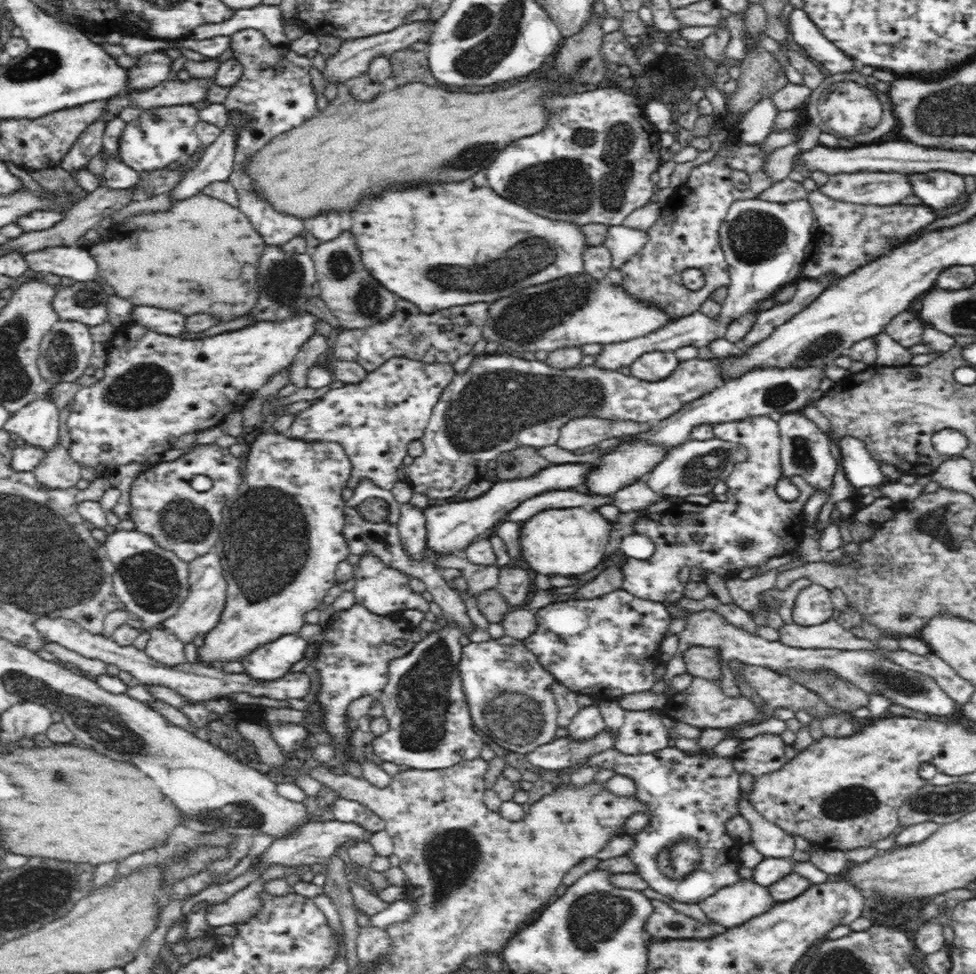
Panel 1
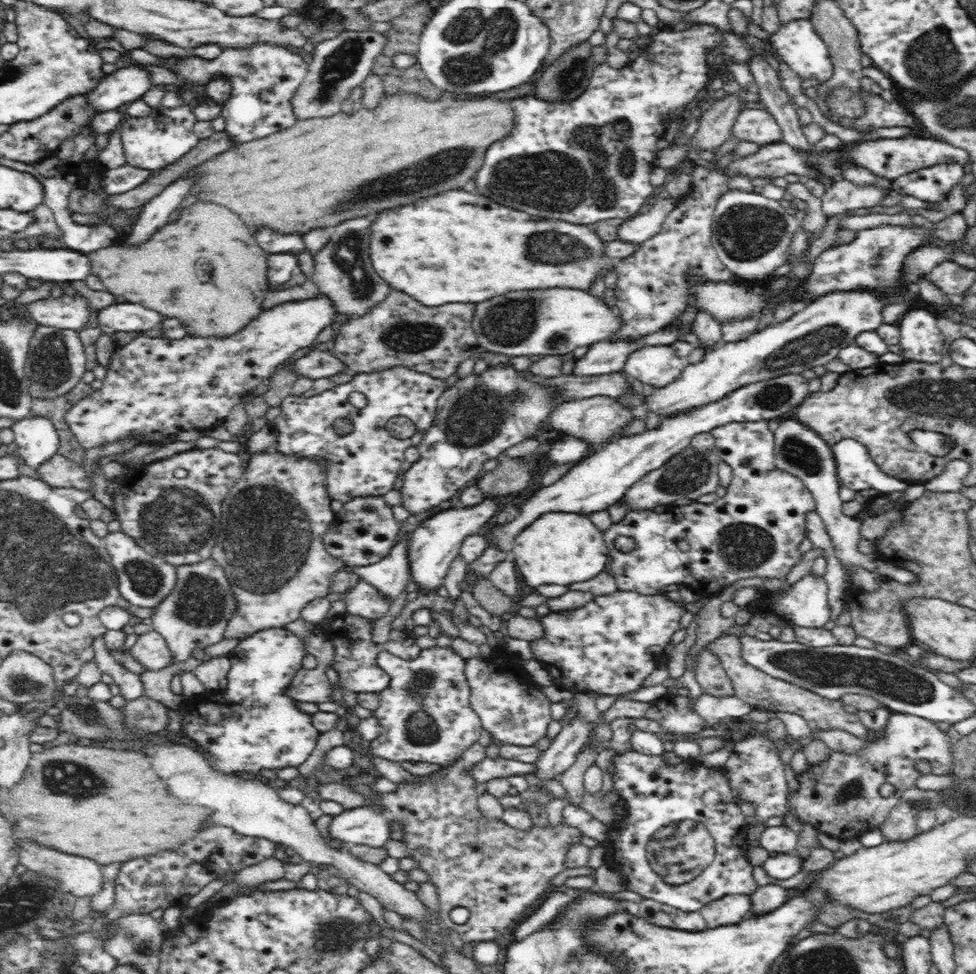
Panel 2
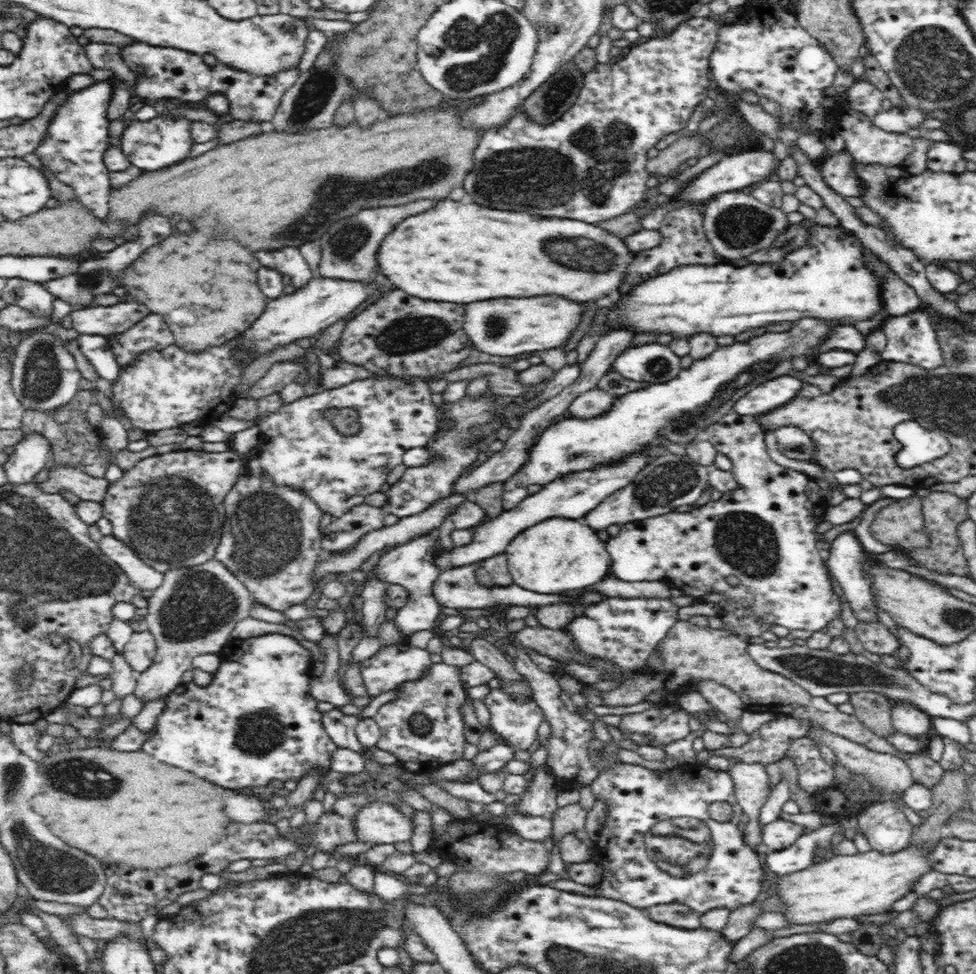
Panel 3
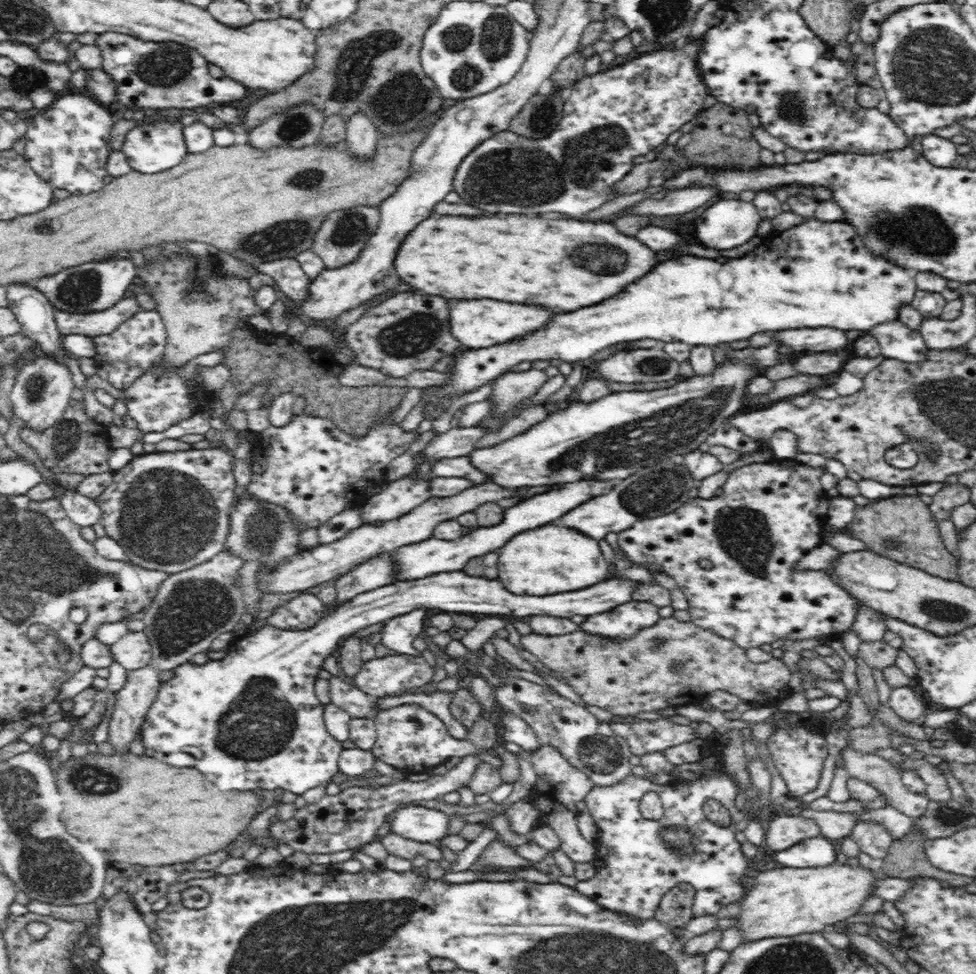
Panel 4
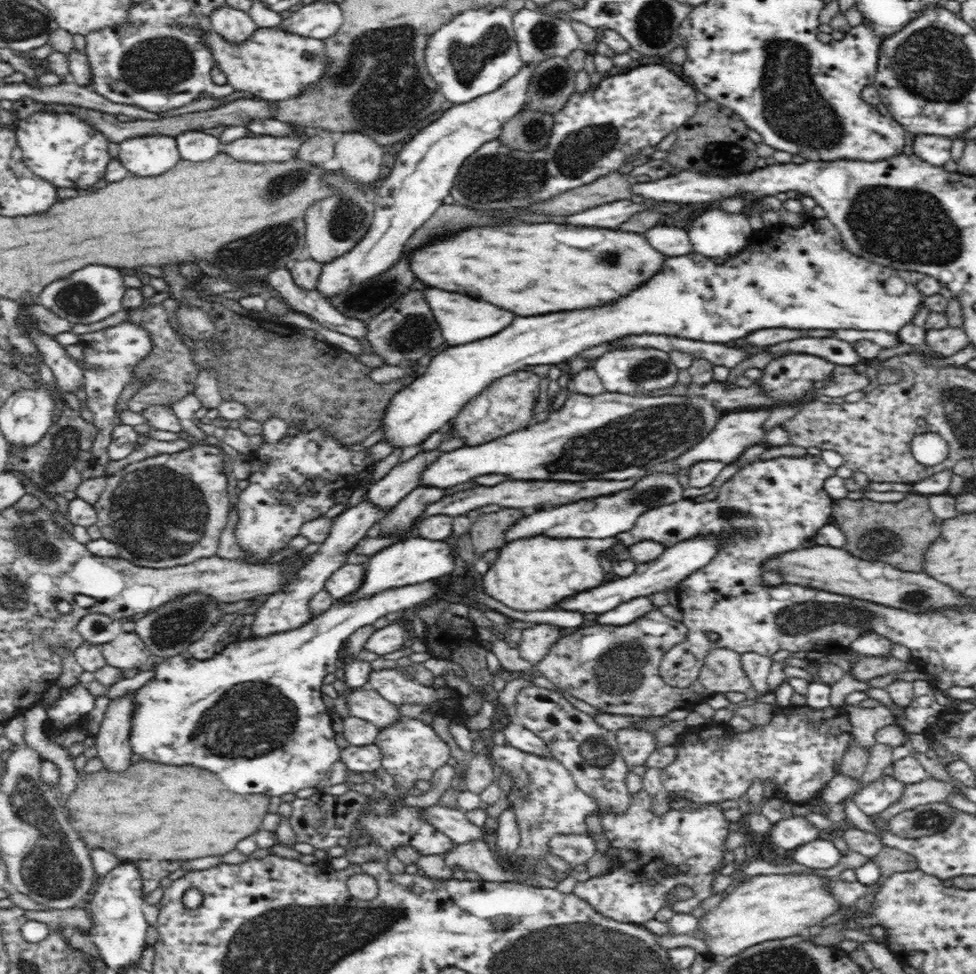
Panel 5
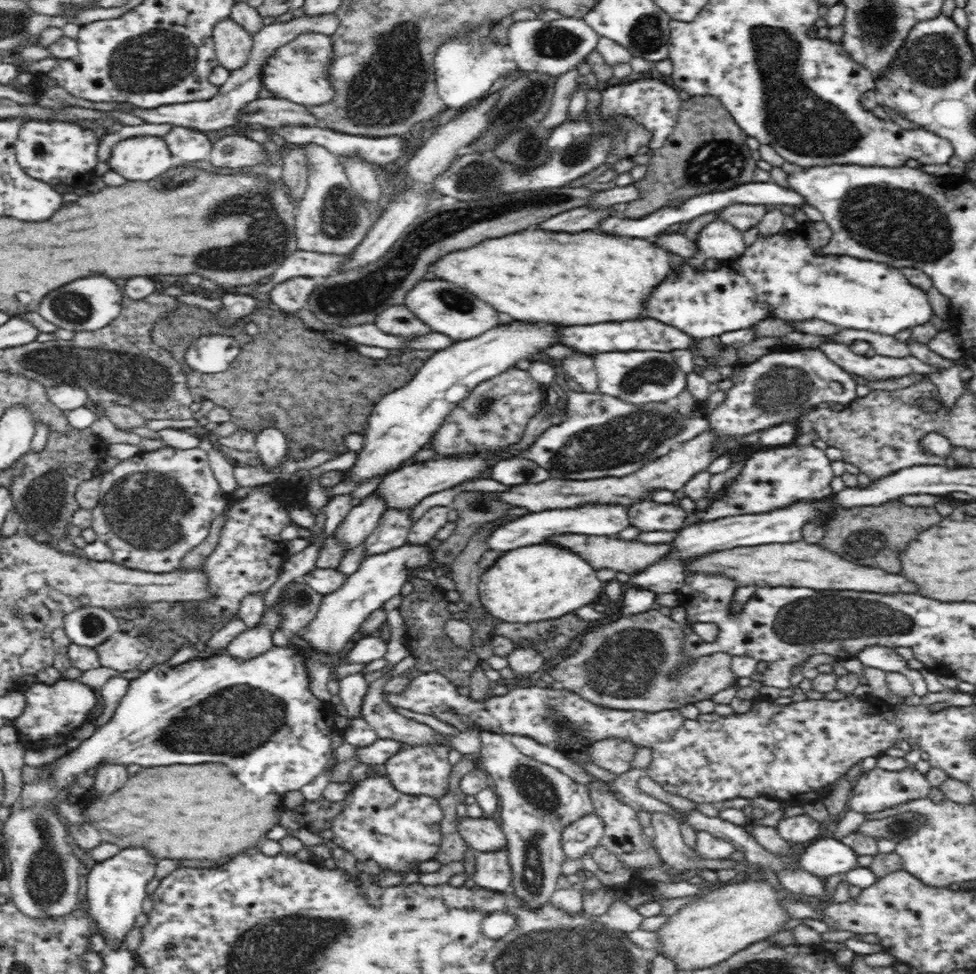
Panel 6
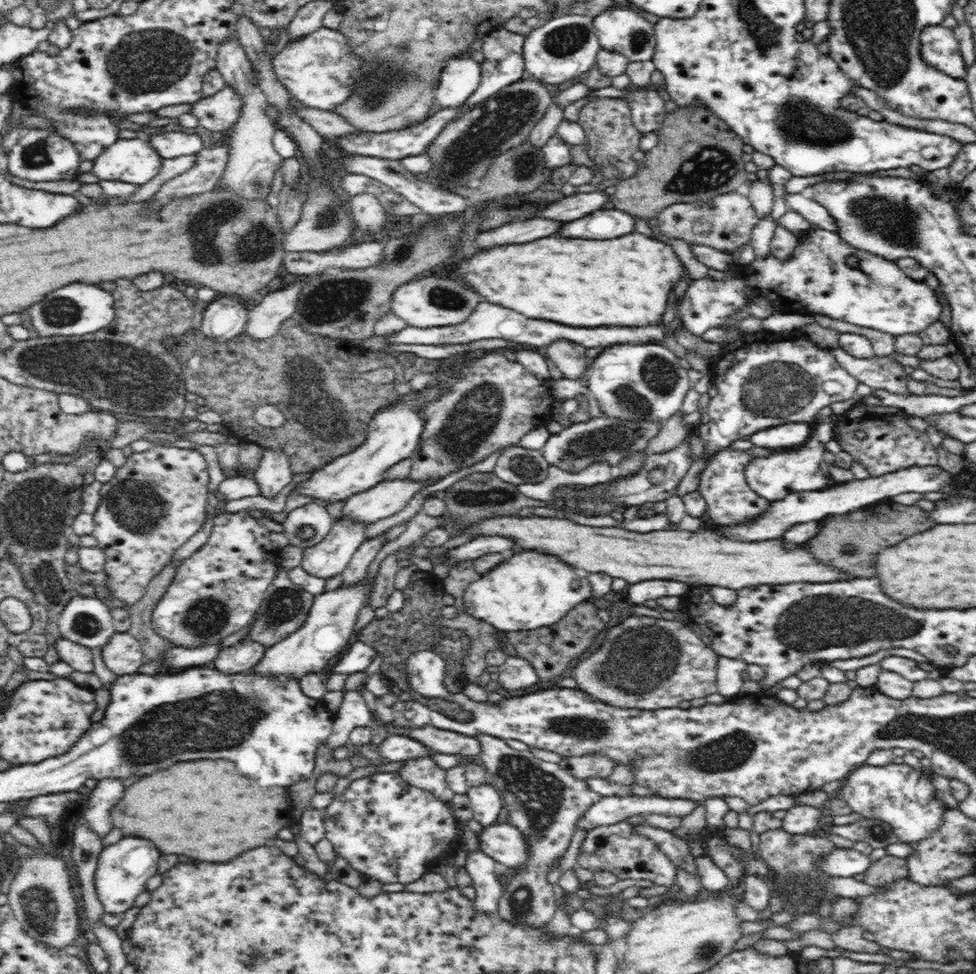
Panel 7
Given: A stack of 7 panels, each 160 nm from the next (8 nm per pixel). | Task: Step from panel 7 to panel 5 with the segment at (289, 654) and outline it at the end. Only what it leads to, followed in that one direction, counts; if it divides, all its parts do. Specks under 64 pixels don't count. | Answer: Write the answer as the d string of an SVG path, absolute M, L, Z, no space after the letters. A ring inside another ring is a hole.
M416 536L404 540L397 540L395 544L386 546L379 553L372 554L364 563L364 578L356 592L338 599L338 603L353 603L362 599L369 599L375 594L388 589L405 587L437 579L448 574L454 568L454 562L450 558L450 546L446 540L425 539Z

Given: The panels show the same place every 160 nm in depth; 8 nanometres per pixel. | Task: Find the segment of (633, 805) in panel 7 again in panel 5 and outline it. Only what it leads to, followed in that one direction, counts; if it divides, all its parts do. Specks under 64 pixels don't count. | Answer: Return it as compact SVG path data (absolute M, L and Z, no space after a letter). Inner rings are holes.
M584 832L580 836L557 834L551 837L549 850L578 869L584 868L596 854L598 842L590 832Z

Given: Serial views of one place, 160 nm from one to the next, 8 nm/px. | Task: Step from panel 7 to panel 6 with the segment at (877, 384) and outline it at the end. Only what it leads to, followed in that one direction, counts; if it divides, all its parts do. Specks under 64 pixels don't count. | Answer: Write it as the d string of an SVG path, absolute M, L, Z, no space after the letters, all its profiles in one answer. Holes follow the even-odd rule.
M826 342L820 350L843 370L868 381L881 381L908 376L912 373L928 375L937 372L912 355L905 358L874 355L871 357L854 354L846 344Z

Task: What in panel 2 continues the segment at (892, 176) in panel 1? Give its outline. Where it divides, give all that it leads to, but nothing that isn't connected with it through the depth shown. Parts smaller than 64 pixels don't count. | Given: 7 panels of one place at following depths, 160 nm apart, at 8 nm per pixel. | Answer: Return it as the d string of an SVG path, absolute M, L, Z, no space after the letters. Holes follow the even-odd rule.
M839 178L821 196L821 208L828 217L840 214L844 210L870 208L876 206L888 191L874 186L856 186L848 180Z

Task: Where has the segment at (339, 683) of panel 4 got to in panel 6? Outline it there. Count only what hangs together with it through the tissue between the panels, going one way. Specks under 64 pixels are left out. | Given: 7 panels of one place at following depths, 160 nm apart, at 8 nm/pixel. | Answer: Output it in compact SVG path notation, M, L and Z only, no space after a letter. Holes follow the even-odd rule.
M409 655L404 660L398 662L390 673L379 677L369 685L362 703L362 719L377 733L378 739L391 739L400 742L400 744L410 746L424 746L428 743L431 746L448 746L452 749L453 736L439 734L426 724L420 724L420 722L414 722L410 718L404 718L404 716L394 712L393 708L388 704L388 701L384 699L384 695L382 695L382 685L388 681L388 677L391 675L395 677L401 674L404 670L412 668L414 663L414 658Z

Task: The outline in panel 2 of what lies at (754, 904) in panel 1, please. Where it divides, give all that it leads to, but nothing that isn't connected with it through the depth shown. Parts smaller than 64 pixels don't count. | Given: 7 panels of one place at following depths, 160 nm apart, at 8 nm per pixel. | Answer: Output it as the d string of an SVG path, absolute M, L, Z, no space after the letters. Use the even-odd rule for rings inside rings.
M723 896L703 906L700 912L706 921L706 928L733 925L746 918L750 912L750 896Z

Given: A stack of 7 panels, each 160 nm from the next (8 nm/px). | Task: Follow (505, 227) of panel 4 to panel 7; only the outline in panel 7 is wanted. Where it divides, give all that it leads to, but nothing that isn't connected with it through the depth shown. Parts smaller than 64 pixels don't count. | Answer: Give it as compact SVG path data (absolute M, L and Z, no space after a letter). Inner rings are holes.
M626 234L612 240L584 238L540 238L528 244L508 244L478 252L468 262L458 266L460 276L468 276L468 284L492 304L512 308L528 318L542 318L576 328L598 326L648 326L658 324L666 312L668 294L684 276L674 250L644 234Z

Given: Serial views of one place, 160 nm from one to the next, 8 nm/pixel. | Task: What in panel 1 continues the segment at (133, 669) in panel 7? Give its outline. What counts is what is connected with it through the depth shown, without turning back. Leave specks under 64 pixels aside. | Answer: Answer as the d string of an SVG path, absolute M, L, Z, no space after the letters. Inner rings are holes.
M148 629L149 639L143 651L156 662L176 666L184 663L183 642L176 635L166 629Z

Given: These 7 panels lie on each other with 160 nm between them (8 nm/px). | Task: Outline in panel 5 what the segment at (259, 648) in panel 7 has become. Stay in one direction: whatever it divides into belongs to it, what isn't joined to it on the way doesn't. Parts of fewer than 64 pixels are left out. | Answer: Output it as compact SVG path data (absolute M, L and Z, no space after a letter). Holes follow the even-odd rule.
M361 501L355 508L346 509L339 514L330 526L328 538L321 543L319 550L312 556L312 560L288 582L284 590L280 590L278 594L271 594L258 608L254 614L254 622L250 626L249 638L267 637L280 631L300 628L306 624L310 619L308 600L324 589L326 578L353 559L350 556L351 550L366 537L366 530L384 519L388 512L390 511L377 510L370 501Z

